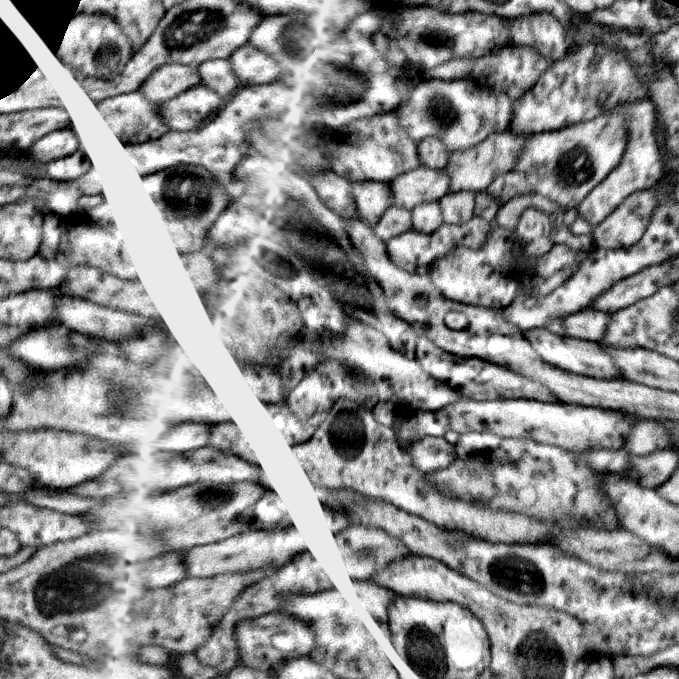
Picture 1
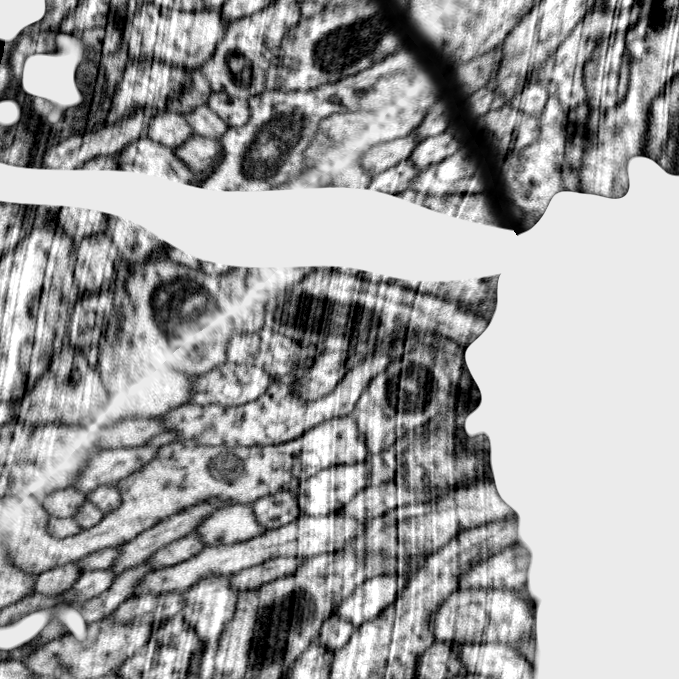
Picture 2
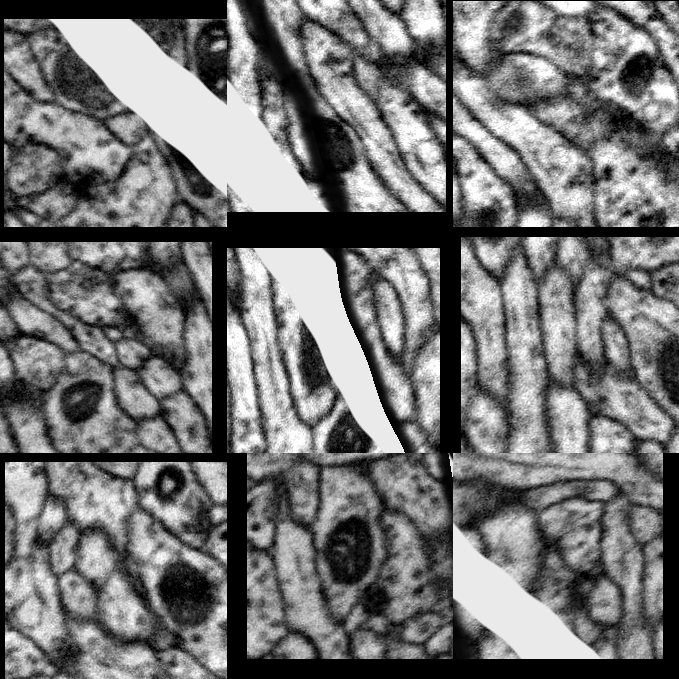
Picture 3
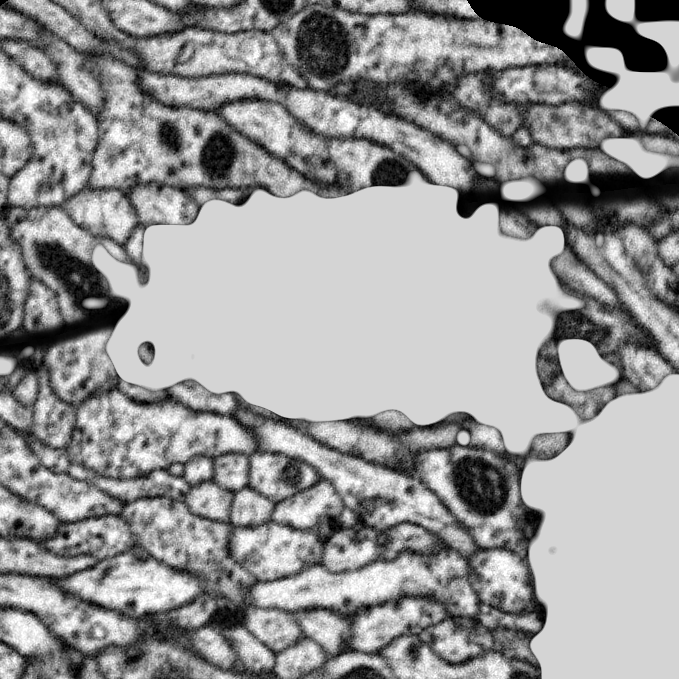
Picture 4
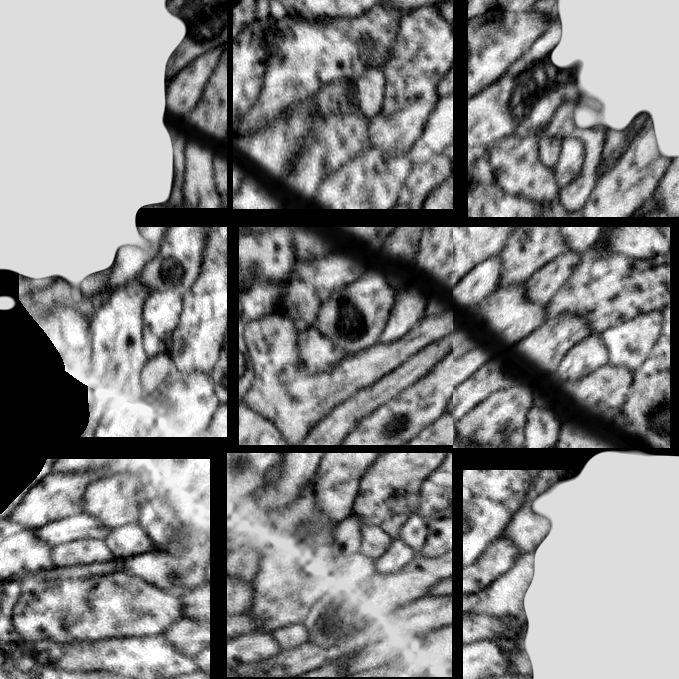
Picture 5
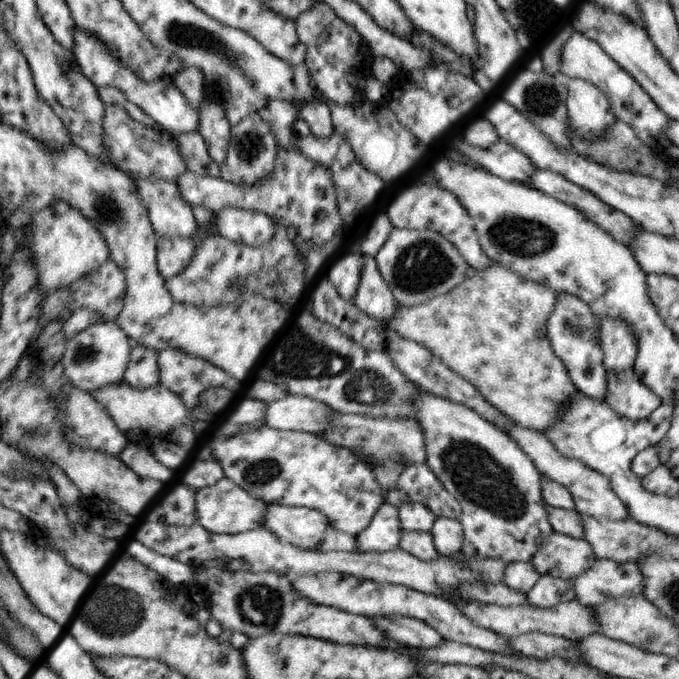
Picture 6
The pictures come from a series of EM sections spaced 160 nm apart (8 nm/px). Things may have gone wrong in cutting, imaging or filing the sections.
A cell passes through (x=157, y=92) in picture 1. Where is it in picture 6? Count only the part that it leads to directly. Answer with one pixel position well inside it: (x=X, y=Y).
(x=504, y=161)

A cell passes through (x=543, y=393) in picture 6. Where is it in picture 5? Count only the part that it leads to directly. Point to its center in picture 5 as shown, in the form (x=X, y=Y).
(x=285, y=390)

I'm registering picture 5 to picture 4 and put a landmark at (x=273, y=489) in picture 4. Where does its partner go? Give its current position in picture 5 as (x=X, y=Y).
(x=371, y=284)

